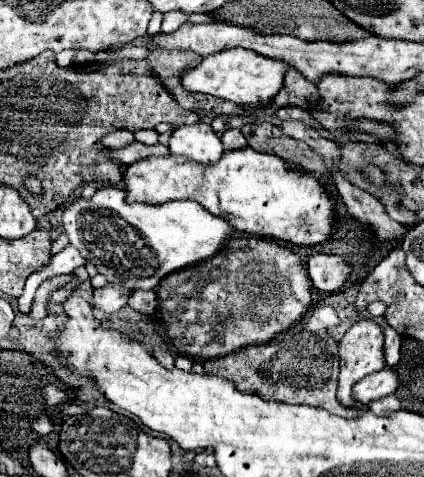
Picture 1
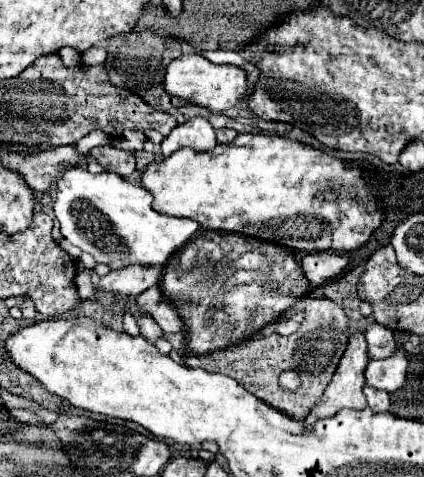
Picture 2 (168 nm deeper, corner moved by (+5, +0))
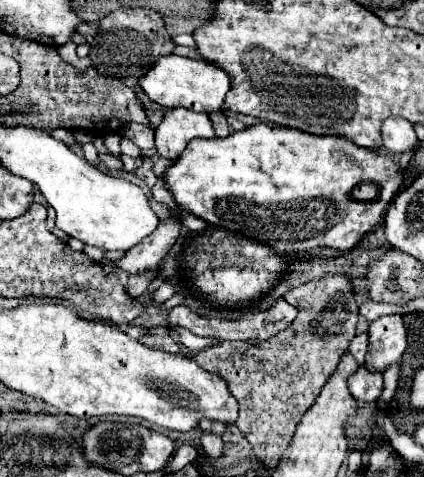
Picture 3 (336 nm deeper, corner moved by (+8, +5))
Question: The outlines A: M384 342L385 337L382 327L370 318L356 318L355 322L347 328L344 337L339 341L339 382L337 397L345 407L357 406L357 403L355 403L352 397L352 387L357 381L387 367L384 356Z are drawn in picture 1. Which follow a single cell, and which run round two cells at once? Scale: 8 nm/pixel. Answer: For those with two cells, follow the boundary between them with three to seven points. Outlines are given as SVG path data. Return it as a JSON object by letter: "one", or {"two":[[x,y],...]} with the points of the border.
{"A":"one"}

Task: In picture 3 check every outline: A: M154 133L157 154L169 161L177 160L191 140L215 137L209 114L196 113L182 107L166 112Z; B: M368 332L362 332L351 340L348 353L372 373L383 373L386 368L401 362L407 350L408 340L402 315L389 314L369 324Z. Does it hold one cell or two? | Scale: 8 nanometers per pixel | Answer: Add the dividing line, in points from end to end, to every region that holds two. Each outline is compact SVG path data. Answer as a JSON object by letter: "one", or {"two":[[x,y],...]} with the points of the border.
{"A":"one","B":{"two":[[368,332],[368,345],[363,364]]}}

